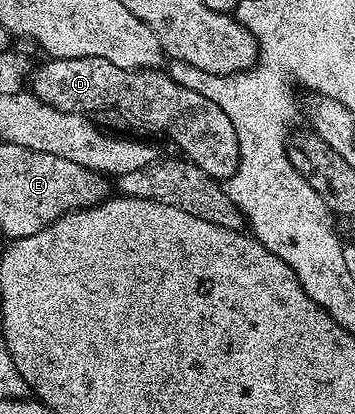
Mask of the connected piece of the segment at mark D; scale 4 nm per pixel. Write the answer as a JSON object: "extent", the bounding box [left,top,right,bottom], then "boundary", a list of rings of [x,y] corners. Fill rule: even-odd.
{"extent":[33,57,239,180],"boundary":[[[52,57],[50,60],[47,60],[47,63],[44,64],[43,67],[40,68],[39,71],[36,69],[34,71],[35,74],[35,87],[33,87],[33,93],[40,100],[45,102],[48,105],[55,106],[61,112],[69,112],[69,113],[77,113],[84,114],[86,116],[94,115],[94,110],[103,110],[107,108],[107,106],[111,102],[115,102],[112,107],[112,111],[118,112],[119,114],[123,113],[125,117],[132,118],[133,121],[136,122],[139,126],[144,126],[147,130],[160,130],[161,133],[164,134],[167,138],[172,138],[173,141],[179,145],[178,153],[182,155],[182,157],[186,158],[187,161],[193,163],[195,166],[199,166],[203,171],[207,173],[210,178],[216,180],[226,180],[230,178],[231,174],[234,172],[236,165],[239,162],[239,152],[238,152],[238,140],[235,129],[233,128],[233,124],[229,120],[229,116],[225,116],[225,112],[222,110],[218,104],[211,101],[210,97],[207,97],[204,93],[198,94],[195,90],[190,90],[187,86],[178,86],[177,83],[174,82],[173,79],[170,78],[167,74],[162,74],[162,69],[152,68],[152,69],[139,69],[137,71],[134,70],[122,70],[119,67],[115,67],[112,63],[105,59],[101,58],[54,58]]]}

